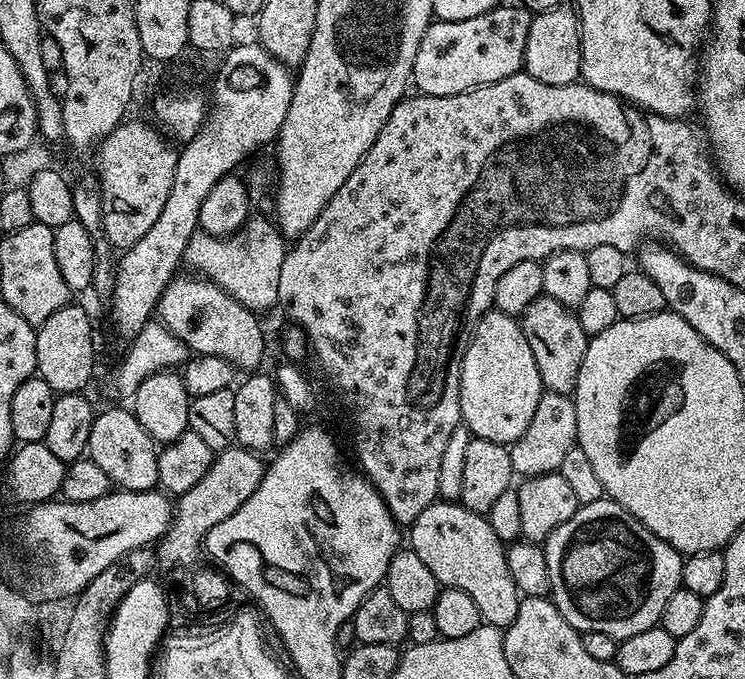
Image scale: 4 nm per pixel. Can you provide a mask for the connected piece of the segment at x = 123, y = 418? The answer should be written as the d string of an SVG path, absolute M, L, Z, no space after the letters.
M127 407L108 408L97 411L96 421L90 430L87 459L98 462L106 478L117 489L126 492L150 492L159 485L158 458L160 453L156 441L142 430L142 422Z

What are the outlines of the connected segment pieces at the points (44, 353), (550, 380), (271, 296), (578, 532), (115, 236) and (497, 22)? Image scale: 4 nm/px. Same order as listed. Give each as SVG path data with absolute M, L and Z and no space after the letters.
M69 302L62 310L46 318L36 328L36 370L40 379L57 394L85 391L96 368L96 340L92 337L92 320L84 308Z
M542 295L530 302L520 320L520 329L526 334L526 342L530 342L530 351L534 354L534 363L538 366L538 374L545 389L572 396L576 391L578 370L582 370L582 358L586 358L590 339L586 330L582 330L582 322L578 322L575 311L555 301L553 297Z
M253 215L241 231L230 236L211 236L203 230L190 238L183 263L193 273L217 284L226 294L240 304L245 304L257 314L278 304L278 274L282 274L282 262L286 241L271 219Z
M607 498L580 505L574 518L562 522L562 526L543 541L542 547L546 554L546 570L550 570L550 599L562 618L581 634L599 630L619 642L630 638L630 634L642 634L642 630L657 627L670 594L682 586L682 553L646 530L646 526L618 502Z
M120 123L94 152L94 175L99 181L102 198L102 232L103 235L108 235L109 242L117 250L134 246L134 242L138 242L138 238L143 238L149 232L150 226L154 226L158 214L162 214L162 206L166 206L166 197L170 194L170 185L174 183L174 168L178 155L177 149L172 149L173 145L167 139L164 141L155 127L152 129L144 124L128 123Z
M497 6L478 18L462 22L433 19L414 58L411 83L417 93L425 96L462 94L490 82L502 82L510 74L521 71L526 54L526 34L530 34L533 13L523 6Z

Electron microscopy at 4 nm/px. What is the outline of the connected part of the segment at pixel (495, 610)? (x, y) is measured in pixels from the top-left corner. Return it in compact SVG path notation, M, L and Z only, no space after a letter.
M437 502L426 506L422 514L410 525L412 532L411 551L426 562L426 567L430 569L430 574L443 587L457 588L465 594L470 594L470 599L478 605L478 614L483 623L494 626L501 630L510 626L514 622L514 617L518 615L522 594L514 586L514 578L510 578L510 566L506 566L506 544L494 534L490 526L487 515L479 512L471 512L459 502Z

